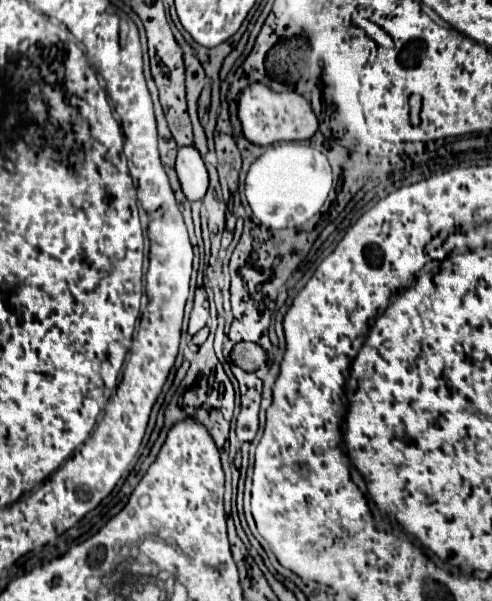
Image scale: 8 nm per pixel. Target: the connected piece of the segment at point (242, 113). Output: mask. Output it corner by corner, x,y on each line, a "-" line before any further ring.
251,84
241,94
239,100
239,120
243,124
243,134
247,140
259,146
267,146
279,140
307,140
317,132
317,118
309,106
309,102
291,92
273,92
263,84

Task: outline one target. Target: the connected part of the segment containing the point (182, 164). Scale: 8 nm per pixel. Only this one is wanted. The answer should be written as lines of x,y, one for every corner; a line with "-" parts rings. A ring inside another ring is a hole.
195,144
179,148
175,170
177,170
179,182
181,182
183,194
191,202
201,200
209,186
209,174
207,174
205,162
201,158
201,152
195,148

